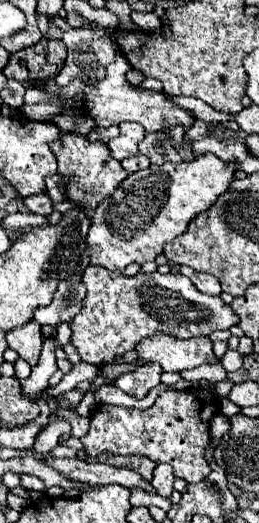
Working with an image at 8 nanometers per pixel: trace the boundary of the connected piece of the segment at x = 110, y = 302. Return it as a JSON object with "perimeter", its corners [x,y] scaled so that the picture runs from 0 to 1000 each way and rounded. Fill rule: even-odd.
{"perimeter":[[[344,507],[320,522],[320,541],[336,549],[336,568],[320,576],[320,595],[274,618],[274,656],[313,690],[351,698],[429,694],[444,679],[514,671],[544,648],[591,644],[598,637],[737,648],[776,641],[799,644],[838,629],[884,629],[923,618],[900,591],[853,568],[807,568],[761,556],[707,526],[622,526],[598,518],[483,530],[459,518]]]}

